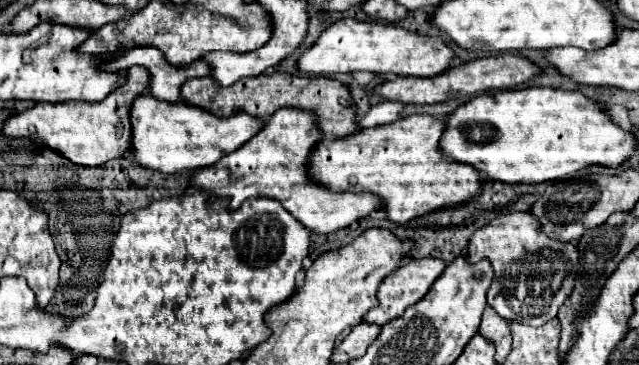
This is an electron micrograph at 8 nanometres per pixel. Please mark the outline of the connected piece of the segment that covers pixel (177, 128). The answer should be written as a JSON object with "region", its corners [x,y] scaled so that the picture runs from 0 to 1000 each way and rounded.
{"region":[[[222,260],[207,288],[207,419],[222,458],[254,474],[310,468],[335,452],[344,430],[369,414],[394,381],[410,348],[410,326],[372,310],[357,326],[329,315],[316,293],[282,282],[254,282],[238,260]]]}

